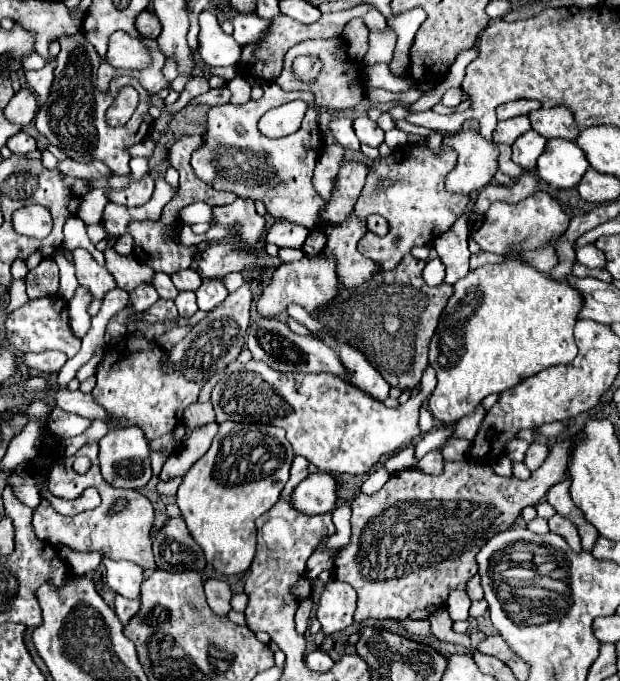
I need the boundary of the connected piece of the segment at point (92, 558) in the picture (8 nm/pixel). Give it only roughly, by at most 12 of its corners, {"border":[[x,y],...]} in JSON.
{"border":[[60,544],[60,556],[74,574],[88,574],[104,552],[80,552]]}

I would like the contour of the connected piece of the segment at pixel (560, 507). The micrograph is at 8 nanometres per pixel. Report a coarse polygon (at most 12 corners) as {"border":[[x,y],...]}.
{"border":[[568,478],[554,484],[546,498],[558,514],[578,526],[582,548],[590,552],[598,534],[590,524],[580,508],[570,500]]}

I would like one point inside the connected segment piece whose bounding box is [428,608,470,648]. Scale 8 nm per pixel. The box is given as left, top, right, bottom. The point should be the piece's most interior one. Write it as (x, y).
(441, 623)

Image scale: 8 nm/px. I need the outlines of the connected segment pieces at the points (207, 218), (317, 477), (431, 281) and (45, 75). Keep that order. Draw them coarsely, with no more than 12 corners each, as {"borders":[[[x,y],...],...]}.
{"borders":[[[190,204],[180,214],[184,224],[214,222],[212,206]],[[310,474],[296,486],[292,506],[306,514],[332,512],[338,480]],[[438,258],[428,260],[422,276],[428,286],[444,280],[444,266]],[[54,62],[26,72],[28,86],[46,98],[52,86]]]}

